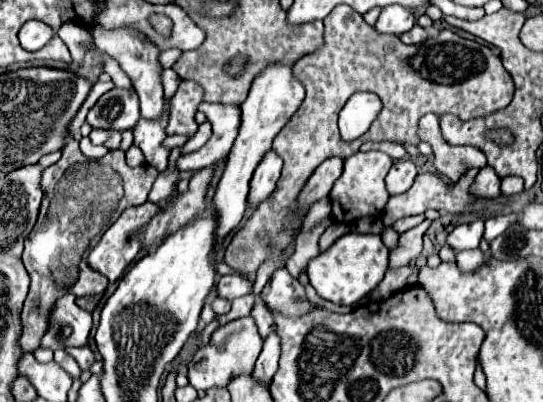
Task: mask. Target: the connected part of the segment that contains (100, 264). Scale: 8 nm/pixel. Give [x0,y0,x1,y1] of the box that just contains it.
[89,202,161,282]

